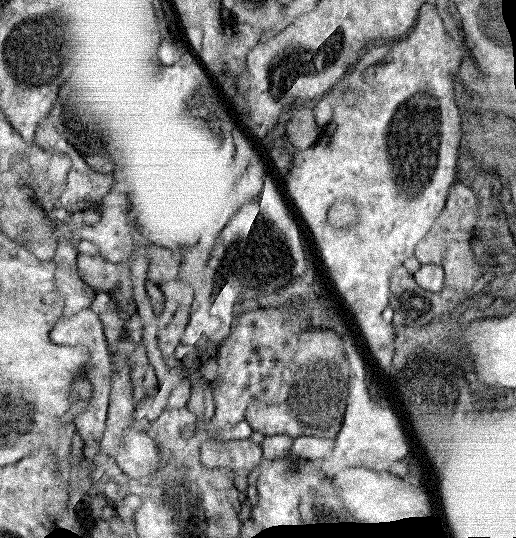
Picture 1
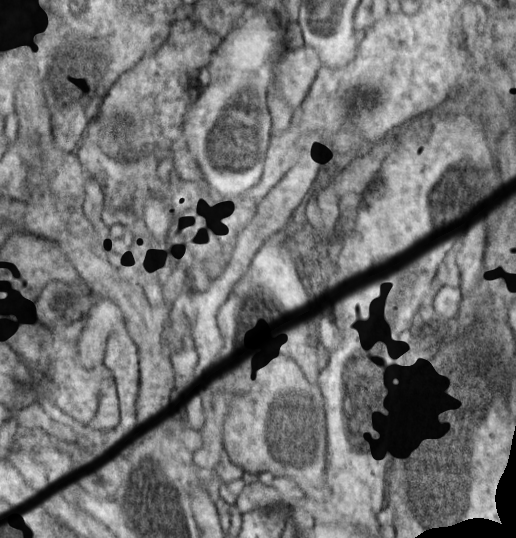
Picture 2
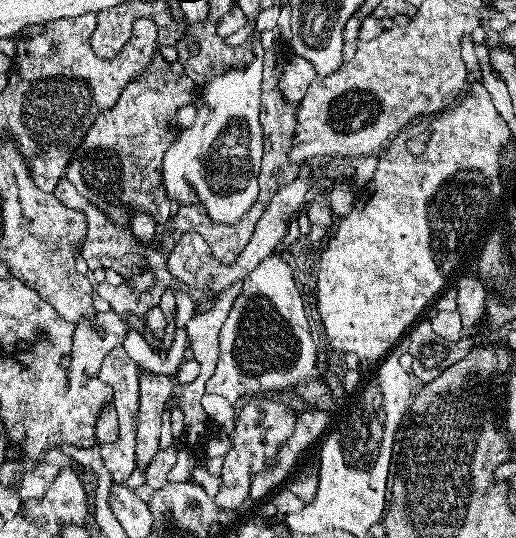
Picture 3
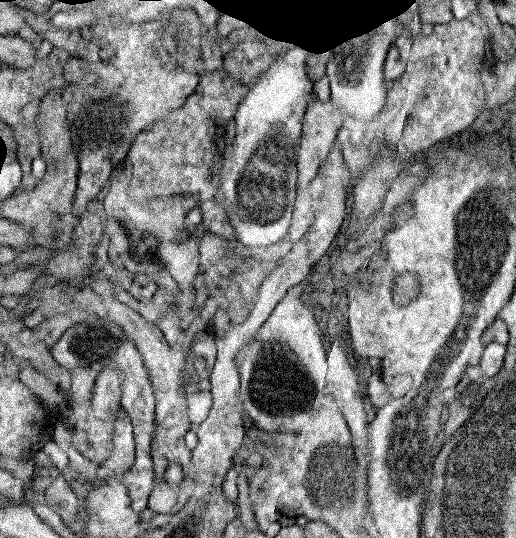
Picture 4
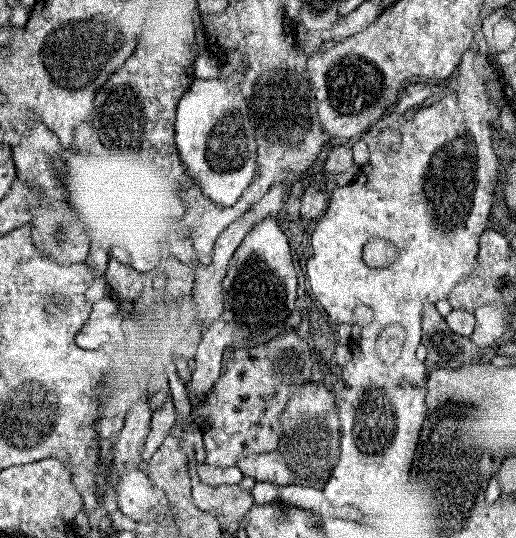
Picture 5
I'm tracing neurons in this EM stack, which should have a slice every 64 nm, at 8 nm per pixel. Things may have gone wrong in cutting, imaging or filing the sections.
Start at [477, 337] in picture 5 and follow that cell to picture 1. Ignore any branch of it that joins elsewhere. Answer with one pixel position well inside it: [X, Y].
[462, 270]

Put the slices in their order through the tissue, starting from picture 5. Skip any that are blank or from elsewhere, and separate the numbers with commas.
5, 1, 3, 2, 4

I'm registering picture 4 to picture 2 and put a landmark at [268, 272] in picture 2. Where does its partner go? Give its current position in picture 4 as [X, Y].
[288, 318]

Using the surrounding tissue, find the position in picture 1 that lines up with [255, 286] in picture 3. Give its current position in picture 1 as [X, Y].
[235, 236]

